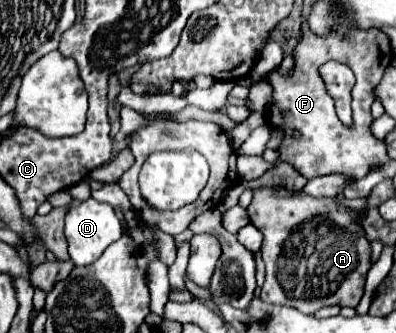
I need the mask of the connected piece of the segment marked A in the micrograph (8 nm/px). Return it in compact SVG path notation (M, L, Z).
M273 188L255 190L253 202L247 208L247 214L255 228L263 234L263 262L267 266L265 284L261 290L261 300L269 304L285 304L303 312L303 298L307 298L307 314L315 314L323 306L339 304L355 308L365 292L365 276L371 268L371 244L363 234L361 216L343 208L335 202L335 198L311 198L311 196L293 196L293 198L277 198L273 196Z

